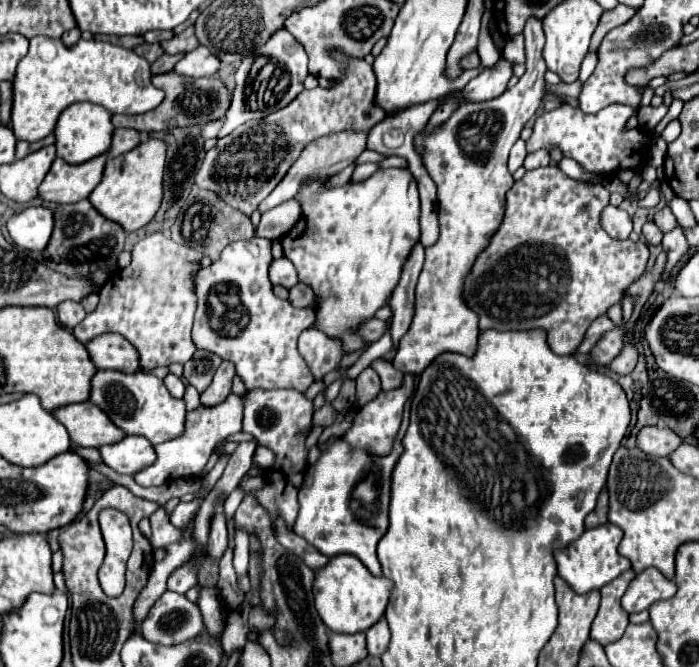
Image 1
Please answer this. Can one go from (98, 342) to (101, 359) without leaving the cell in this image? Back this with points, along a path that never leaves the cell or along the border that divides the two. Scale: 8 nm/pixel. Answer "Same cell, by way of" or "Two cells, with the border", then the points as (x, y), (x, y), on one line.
Same cell, by way of (100, 351)

